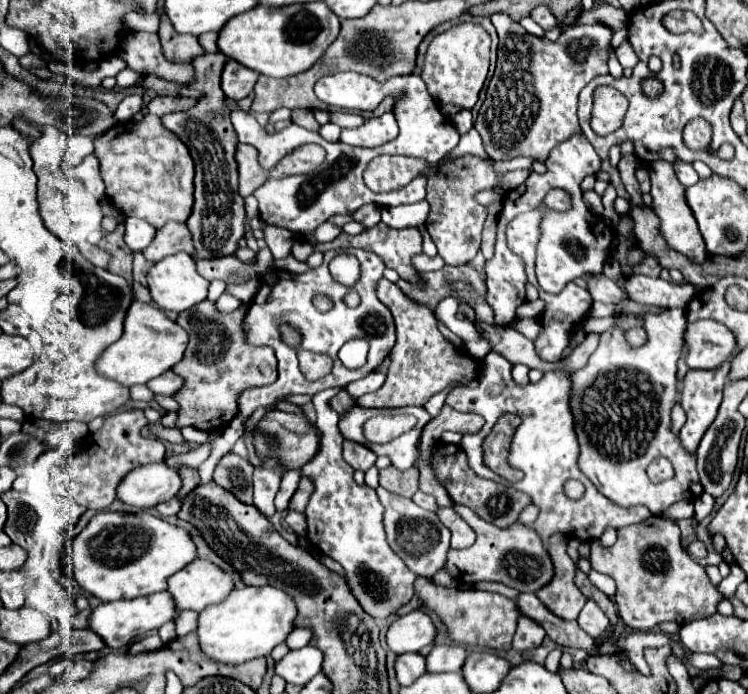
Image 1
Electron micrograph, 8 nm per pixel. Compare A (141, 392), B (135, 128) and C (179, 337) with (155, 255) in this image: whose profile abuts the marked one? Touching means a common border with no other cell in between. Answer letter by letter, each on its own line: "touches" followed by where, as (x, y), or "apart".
A: apart
B: touches (170, 221)
C: apart

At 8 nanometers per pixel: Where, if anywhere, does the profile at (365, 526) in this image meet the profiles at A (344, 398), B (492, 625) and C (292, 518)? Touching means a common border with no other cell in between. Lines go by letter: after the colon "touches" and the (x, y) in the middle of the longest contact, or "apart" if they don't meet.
A: touches (330, 402)
B: touches (414, 585)
C: touches (306, 523)

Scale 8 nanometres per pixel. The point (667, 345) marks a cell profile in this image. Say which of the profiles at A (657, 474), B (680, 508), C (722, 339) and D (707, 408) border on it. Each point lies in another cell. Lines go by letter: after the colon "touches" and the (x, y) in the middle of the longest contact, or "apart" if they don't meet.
A: touches (664, 479)
B: touches (677, 501)
C: touches (684, 337)
D: touches (683, 446)

